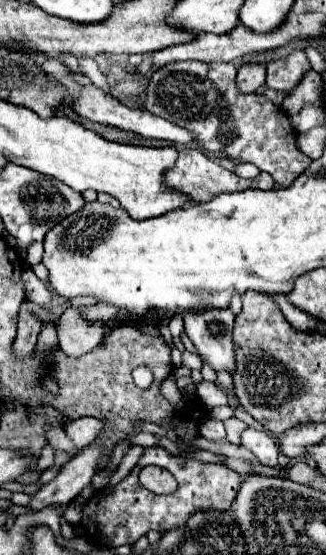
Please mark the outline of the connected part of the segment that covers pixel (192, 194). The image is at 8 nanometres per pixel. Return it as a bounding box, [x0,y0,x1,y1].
[164,149,274,203]

